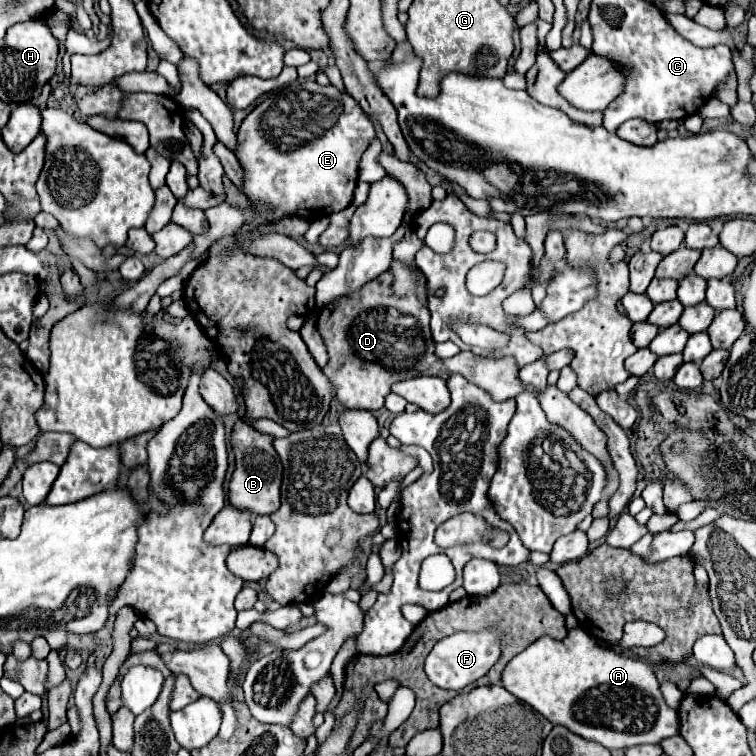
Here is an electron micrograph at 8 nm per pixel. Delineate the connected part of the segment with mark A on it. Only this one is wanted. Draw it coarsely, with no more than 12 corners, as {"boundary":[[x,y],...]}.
{"boundary":[[579,627],[501,683],[607,749],[679,735],[653,667]]}

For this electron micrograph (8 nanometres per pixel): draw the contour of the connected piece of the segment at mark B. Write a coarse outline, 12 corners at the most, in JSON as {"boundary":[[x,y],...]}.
{"boundary":[[237,421],[229,503],[279,509],[283,467],[273,437]]}

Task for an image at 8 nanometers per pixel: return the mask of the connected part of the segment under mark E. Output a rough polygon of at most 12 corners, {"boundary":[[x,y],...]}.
{"boundary":[[295,81],[237,131],[247,199],[307,221],[353,201],[375,127]]}

